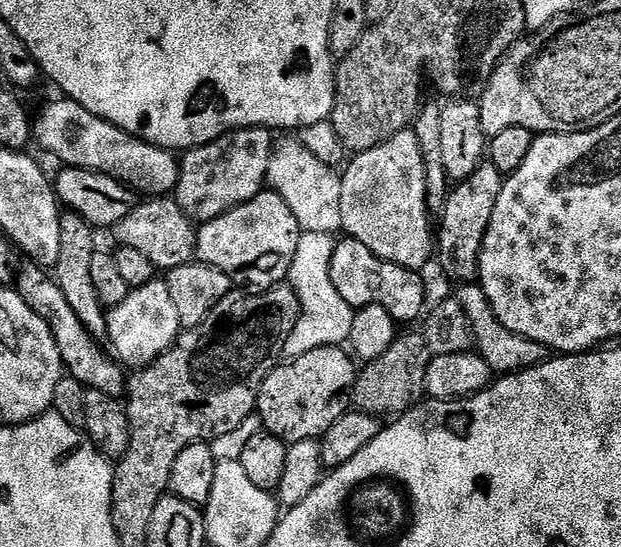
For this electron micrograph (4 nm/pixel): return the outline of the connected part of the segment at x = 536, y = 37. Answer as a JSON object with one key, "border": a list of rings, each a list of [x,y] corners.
{"border":[[[553,22],[545,28],[533,31],[527,38],[521,38],[513,44],[511,50],[504,53],[504,59],[496,65],[487,83],[483,85],[484,93],[478,97],[480,105],[480,122],[485,137],[491,138],[511,127],[524,127],[533,134],[563,134],[566,132],[589,132],[592,125],[587,122],[570,122],[561,120],[555,112],[548,109],[547,104],[537,96],[533,87],[533,71],[540,60],[555,47],[565,25]]]}

